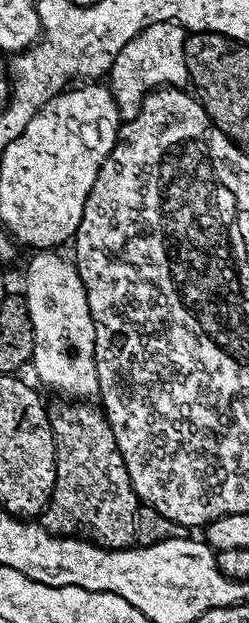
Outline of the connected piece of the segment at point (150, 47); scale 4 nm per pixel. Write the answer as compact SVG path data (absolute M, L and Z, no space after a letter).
M173 21L151 23L139 35L115 55L113 65L107 74L107 84L113 93L122 122L130 121L139 113L143 99L153 89L162 87L185 87L189 85L189 72L185 62L185 38L187 31Z

